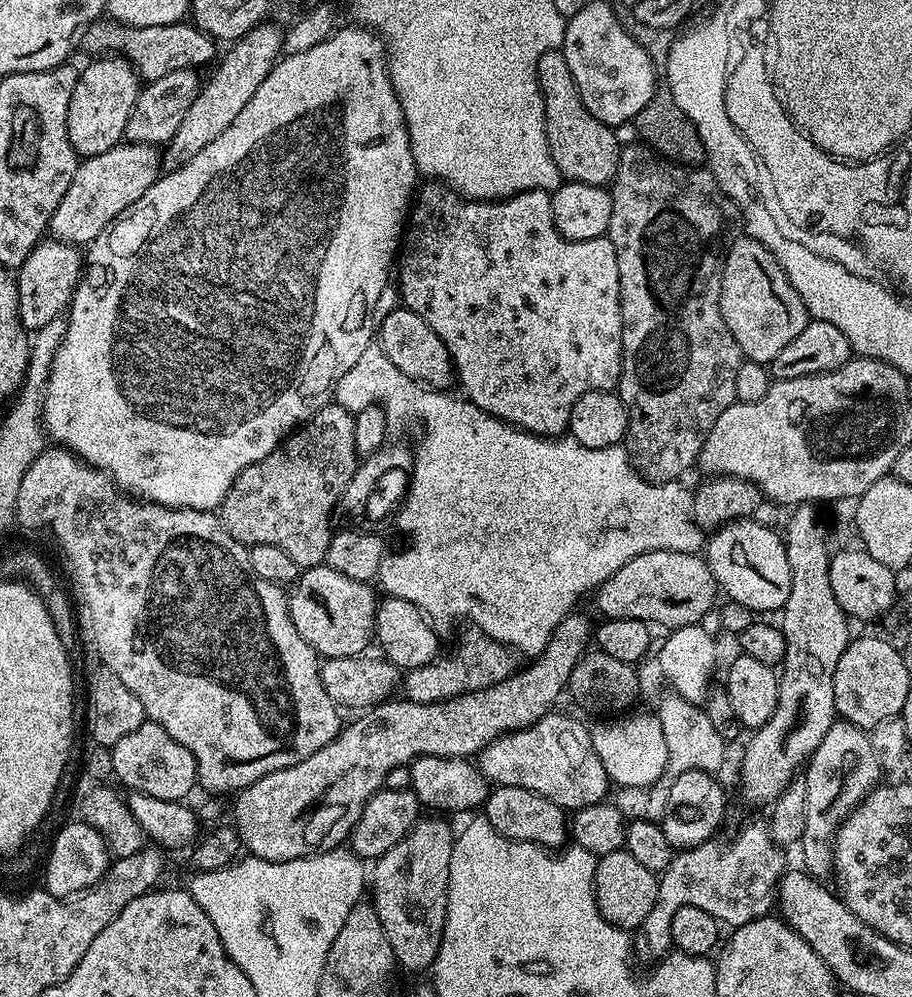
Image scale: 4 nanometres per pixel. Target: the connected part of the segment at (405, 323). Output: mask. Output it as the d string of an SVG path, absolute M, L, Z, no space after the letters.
M403 306L390 309L385 314L384 321L381 324L379 321L378 343L386 358L390 358L390 362L394 362L394 366L398 366L398 370L402 370L406 378L437 390L451 389L451 384L454 384L452 359L442 338L438 338L438 334L434 334L427 322L414 314L414 310Z

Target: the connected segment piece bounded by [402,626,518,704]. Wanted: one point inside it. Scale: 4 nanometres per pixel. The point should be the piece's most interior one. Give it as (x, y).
(480, 661)

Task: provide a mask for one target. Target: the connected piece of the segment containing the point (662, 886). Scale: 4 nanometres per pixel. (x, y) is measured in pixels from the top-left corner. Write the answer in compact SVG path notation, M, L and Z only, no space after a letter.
M752 820L733 838L732 844L723 848L718 841L713 838L693 848L677 851L659 877L654 910L646 914L642 925L644 948L655 958L663 957L669 951L672 944L670 922L687 904L724 904L722 920L729 929L754 922L773 911L786 865L785 849L772 839L769 825L765 821L763 824L760 820Z

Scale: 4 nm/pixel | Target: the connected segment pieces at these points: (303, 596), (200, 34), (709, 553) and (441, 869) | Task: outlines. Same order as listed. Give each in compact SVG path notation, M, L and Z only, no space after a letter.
M327 563L305 568L288 598L290 618L298 634L302 634L321 657L359 656L367 649L364 647L368 643L373 643L376 630L378 596L372 593L372 587L371 583L348 578L346 574L329 568Z
M101 18L83 29L82 44L83 40L85 50L92 52L88 54L115 54L129 60L136 75L144 82L157 80L174 70L196 70L201 67L199 64L211 65L218 56L217 41L191 22L134 28L113 18Z
M735 520L715 529L706 540L706 559L716 579L717 589L729 601L741 603L753 614L779 613L790 598L790 562L779 531L757 520Z
M421 818L416 825L401 838L386 854L375 861L370 872L370 903L376 908L382 930L393 948L395 963L400 968L409 968L412 972L431 969L442 942L446 910L448 909L448 879L450 878L450 854L454 828L444 820Z

